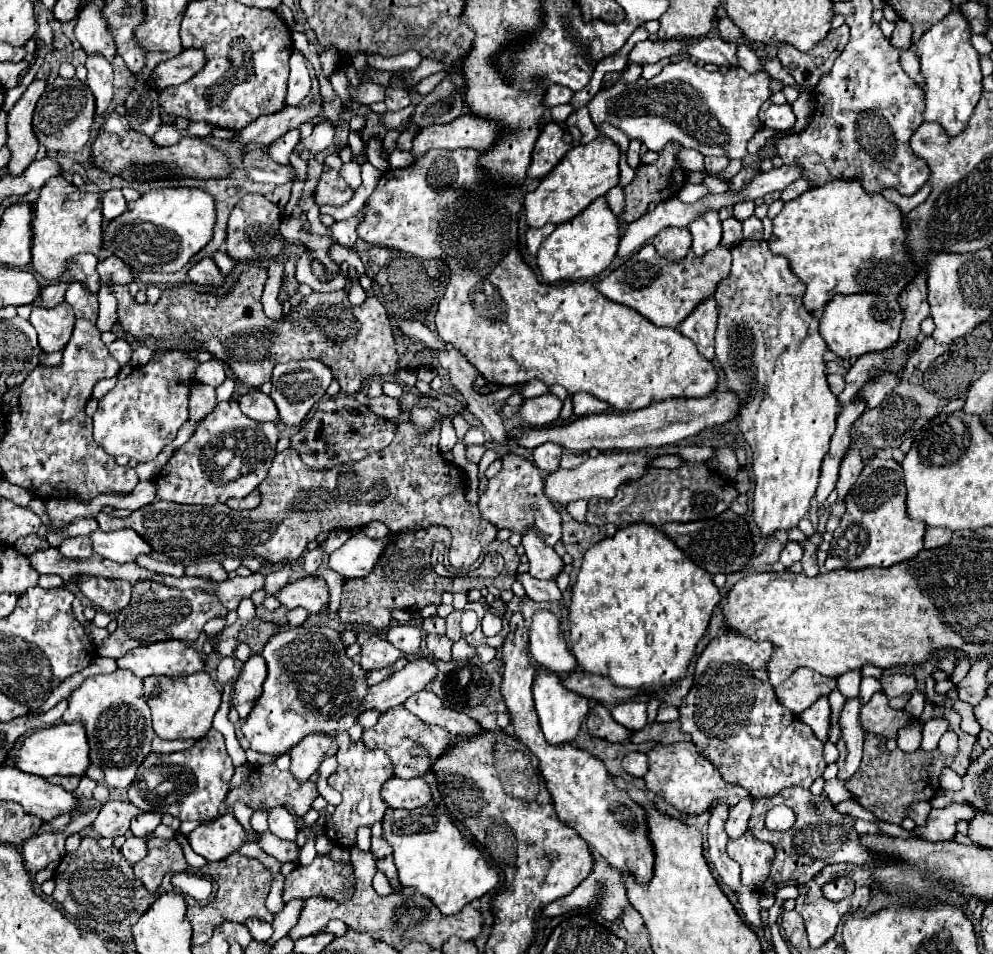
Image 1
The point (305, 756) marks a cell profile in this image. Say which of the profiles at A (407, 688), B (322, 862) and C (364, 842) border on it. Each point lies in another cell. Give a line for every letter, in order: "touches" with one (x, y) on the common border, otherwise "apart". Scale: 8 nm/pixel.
A: apart
B: apart
C: apart

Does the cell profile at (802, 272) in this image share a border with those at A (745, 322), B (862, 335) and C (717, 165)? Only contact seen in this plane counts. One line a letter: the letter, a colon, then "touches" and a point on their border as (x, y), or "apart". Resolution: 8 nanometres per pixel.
A: touches (793, 273)
B: touches (848, 295)
C: apart

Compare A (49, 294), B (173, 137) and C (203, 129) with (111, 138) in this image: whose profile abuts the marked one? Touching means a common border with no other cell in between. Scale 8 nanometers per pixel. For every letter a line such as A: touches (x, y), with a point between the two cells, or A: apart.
A: apart
B: touches (165, 146)
C: touches (194, 136)

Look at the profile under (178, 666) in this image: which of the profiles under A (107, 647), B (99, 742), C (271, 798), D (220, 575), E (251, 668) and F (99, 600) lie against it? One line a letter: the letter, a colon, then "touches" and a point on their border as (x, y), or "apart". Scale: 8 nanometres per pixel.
A: touches (153, 643)
B: touches (131, 672)
C: apart
D: apart
E: apart
F: apart

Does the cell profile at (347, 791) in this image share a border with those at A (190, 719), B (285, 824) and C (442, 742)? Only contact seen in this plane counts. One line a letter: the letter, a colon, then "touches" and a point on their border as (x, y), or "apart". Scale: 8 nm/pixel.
A: apart
B: apart
C: touches (383, 751)

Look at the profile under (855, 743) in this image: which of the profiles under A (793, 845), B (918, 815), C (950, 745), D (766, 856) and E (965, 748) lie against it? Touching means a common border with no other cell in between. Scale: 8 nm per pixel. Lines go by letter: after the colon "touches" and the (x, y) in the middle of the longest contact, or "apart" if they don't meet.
A: apart
B: apart
C: apart
D: apart
E: touches (861, 759)

